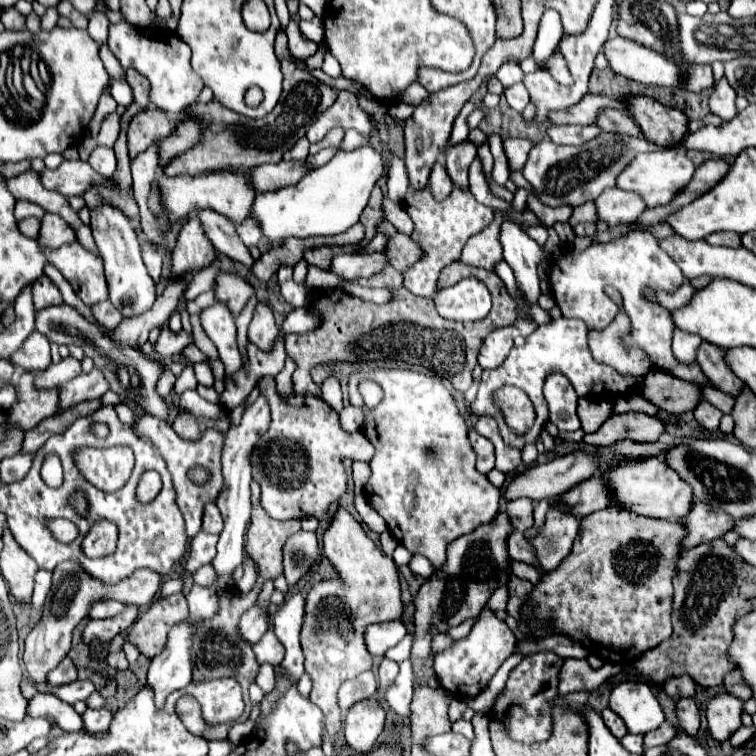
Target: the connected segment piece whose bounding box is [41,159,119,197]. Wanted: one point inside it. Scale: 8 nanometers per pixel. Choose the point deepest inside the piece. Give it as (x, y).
(73, 177)

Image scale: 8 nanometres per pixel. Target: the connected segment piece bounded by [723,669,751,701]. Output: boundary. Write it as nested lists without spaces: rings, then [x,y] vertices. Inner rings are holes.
[[[729,671],[725,675],[725,683],[723,683],[725,691],[739,697],[739,699],[751,699],[751,687],[747,687],[747,683],[743,683],[743,677],[739,675],[739,671]]]

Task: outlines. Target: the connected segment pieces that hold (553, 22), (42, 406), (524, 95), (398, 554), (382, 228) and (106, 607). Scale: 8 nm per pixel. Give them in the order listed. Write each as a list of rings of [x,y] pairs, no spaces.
[[[545,11],[543,19],[539,23],[539,33],[537,33],[535,45],[533,45],[533,57],[539,63],[545,61],[561,37],[563,37],[563,25],[559,19],[559,13],[557,11]]]
[[[25,371],[17,383],[17,401],[7,411],[7,423],[23,427],[23,431],[33,429],[43,417],[55,415],[59,409],[59,387],[51,391],[37,389],[33,383],[33,373]]]
[[[517,83],[517,85],[511,85],[505,89],[505,97],[507,97],[507,103],[515,109],[515,111],[523,111],[529,103],[529,93],[527,89],[523,87],[523,83]]]
[[[399,545],[399,547],[395,549],[395,553],[393,553],[393,561],[395,561],[399,567],[409,565],[409,563],[411,563],[411,559],[413,559],[413,553],[411,553],[411,551],[407,551],[403,545]]]
[[[389,221],[377,223],[377,233],[383,233],[387,237],[387,255],[391,255],[391,265],[397,271],[405,271],[409,265],[413,265],[421,257],[421,249],[417,243],[413,243],[407,235],[399,233]]]
[[[101,599],[99,603],[93,603],[91,605],[91,611],[89,611],[89,617],[91,619],[103,619],[103,617],[111,617],[113,611],[117,611],[119,607],[111,609],[111,601],[109,599]]]

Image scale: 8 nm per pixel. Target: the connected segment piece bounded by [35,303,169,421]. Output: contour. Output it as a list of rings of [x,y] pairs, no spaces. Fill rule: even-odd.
[[[67,303],[57,305],[57,307],[47,307],[47,309],[39,311],[35,315],[35,329],[39,333],[43,333],[51,343],[57,343],[57,345],[61,345],[61,343],[77,343],[77,345],[81,345],[85,355],[93,357],[95,367],[99,367],[103,371],[105,379],[111,383],[111,391],[115,391],[123,399],[129,399],[135,405],[143,407],[145,413],[169,421],[169,405],[157,393],[157,381],[159,381],[161,373],[165,371],[165,363],[163,363],[161,355],[145,357],[143,353],[139,353],[135,349],[121,349],[119,351],[117,347],[113,347],[113,343],[111,343],[111,339],[107,335],[103,335],[93,323],[83,319]]]

